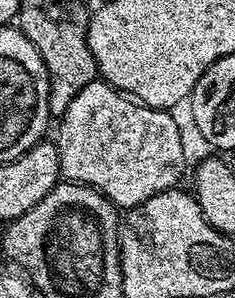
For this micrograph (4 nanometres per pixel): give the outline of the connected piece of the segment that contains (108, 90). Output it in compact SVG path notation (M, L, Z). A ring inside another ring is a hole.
M104 79L87 83L87 87L71 99L71 107L67 107L59 119L58 125L61 126L57 129L55 144L59 151L61 177L66 182L89 185L99 190L122 210L136 210L155 194L174 188L185 169L185 145L181 142L181 129L173 115L130 99Z

